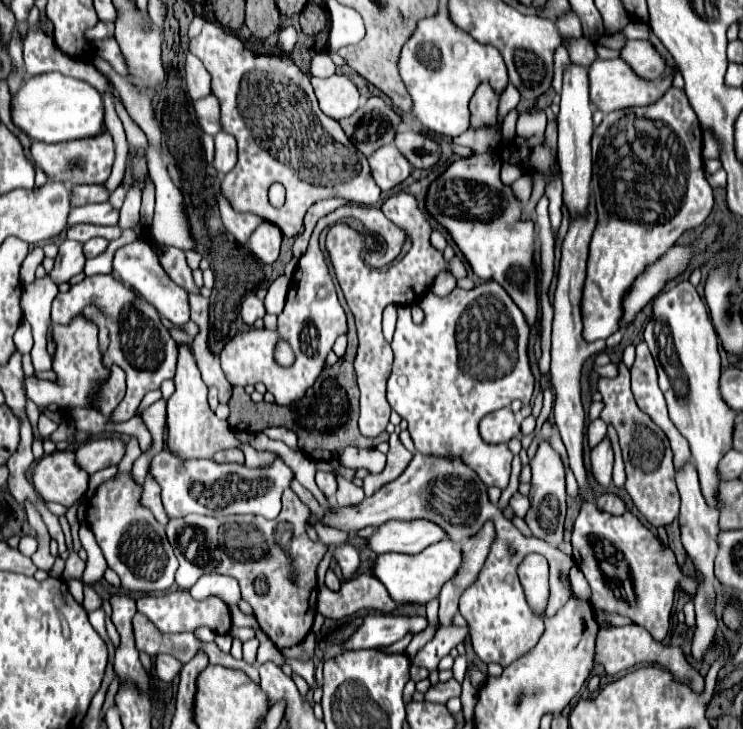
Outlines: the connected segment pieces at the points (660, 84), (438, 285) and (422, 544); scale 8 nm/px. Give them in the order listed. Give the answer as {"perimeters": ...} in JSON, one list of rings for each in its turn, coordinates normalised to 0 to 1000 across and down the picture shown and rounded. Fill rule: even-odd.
{"perimeters":[[[[834,78],[818,81],[818,84],[802,81],[791,97],[791,103],[794,103],[794,139],[810,155],[824,155],[832,150],[845,150],[845,147],[869,147],[875,141],[883,141],[904,119],[904,108],[907,108],[910,97],[913,97],[913,92],[899,95],[886,111],[872,111],[872,108],[856,103],[853,95],[848,95],[848,89]]],[[[590,377],[584,394],[581,394],[581,402],[590,405],[590,407],[600,407],[606,405],[608,399],[614,396],[614,383],[608,377]]],[[[576,712],[525,715],[506,726],[495,739],[498,753],[506,759],[565,759],[576,748],[600,739],[600,728]]]]}

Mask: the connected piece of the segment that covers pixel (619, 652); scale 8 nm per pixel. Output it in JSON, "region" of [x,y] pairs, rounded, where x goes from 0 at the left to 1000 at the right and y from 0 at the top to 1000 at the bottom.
{"region":[[[848,855],[843,860],[818,860],[818,863],[808,860],[805,874],[802,874],[802,901],[799,901],[799,907],[805,912],[810,912],[818,926],[829,926],[840,918],[848,918],[848,915],[859,912],[859,909],[886,909],[886,912],[902,918],[902,923],[910,926],[910,931],[923,931],[937,945],[945,945],[945,937],[948,937],[945,926],[926,912],[915,888],[896,888],[896,885],[886,882],[867,860],[859,860],[853,855]]]}

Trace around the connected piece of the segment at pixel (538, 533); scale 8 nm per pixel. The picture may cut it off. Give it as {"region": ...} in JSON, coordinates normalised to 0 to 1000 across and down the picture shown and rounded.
{"region":[[[727,602],[724,619],[713,632],[716,641],[716,671],[713,671],[713,698],[708,706],[708,717],[719,737],[732,739],[738,745],[751,748],[756,742],[759,728],[759,706],[762,706],[762,641],[754,621],[740,610],[740,605]]]}

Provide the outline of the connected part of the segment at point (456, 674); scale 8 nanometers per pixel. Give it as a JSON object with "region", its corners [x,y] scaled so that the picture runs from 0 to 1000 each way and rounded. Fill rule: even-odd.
{"region":[[[616,898],[611,904],[611,911],[608,915],[610,929],[618,936],[622,937],[626,930],[626,922],[629,915],[629,903],[626,898]]]}

